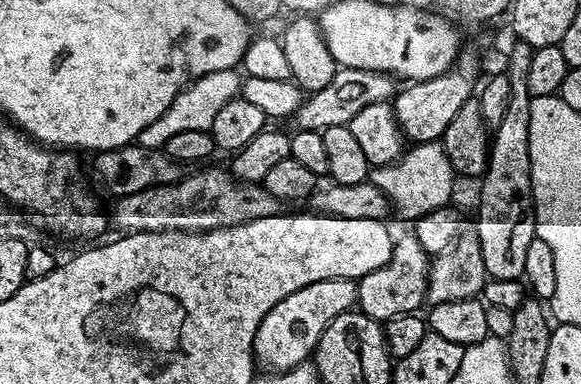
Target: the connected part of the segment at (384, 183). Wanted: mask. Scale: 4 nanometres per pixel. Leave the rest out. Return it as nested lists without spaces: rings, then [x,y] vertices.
[[[441,142],[414,143],[410,148],[403,150],[402,158],[394,163],[389,163],[383,167],[375,167],[371,170],[368,179],[376,185],[386,196],[390,198],[393,214],[399,215],[402,219],[413,221],[421,217],[424,213],[432,213],[432,209],[440,209],[451,202],[450,194],[454,191],[456,176],[452,165],[448,161],[448,153],[444,153]]]

